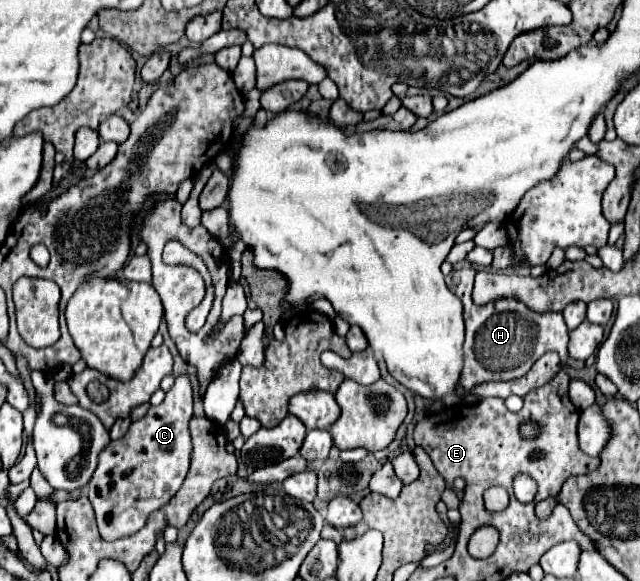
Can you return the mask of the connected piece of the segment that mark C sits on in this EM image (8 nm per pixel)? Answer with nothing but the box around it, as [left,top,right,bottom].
[87,373,193,541]

